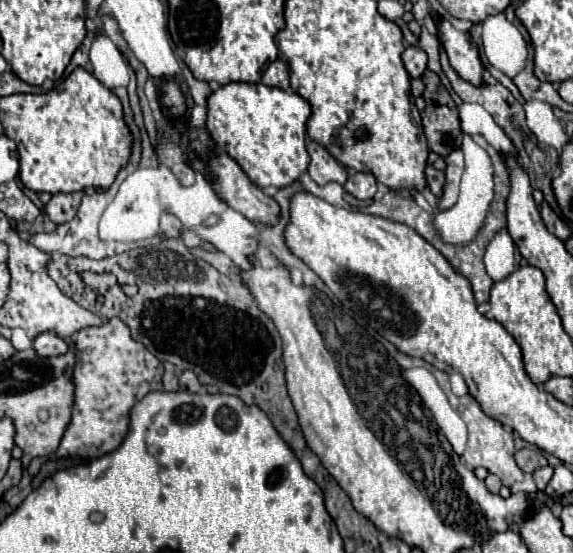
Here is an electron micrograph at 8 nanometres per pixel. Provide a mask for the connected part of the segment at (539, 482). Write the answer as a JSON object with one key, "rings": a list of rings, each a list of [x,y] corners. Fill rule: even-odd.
{"rings":[[[550,465],[540,467],[540,469],[536,469],[536,471],[534,471],[534,481],[536,481],[536,487],[538,487],[540,491],[544,491],[544,489],[546,489],[548,481],[552,479],[552,473],[554,473],[554,469],[552,469]]]}

